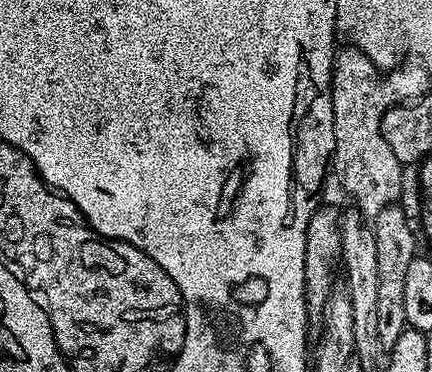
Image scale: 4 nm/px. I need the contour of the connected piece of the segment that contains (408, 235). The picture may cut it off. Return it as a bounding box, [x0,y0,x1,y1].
[373,206,416,350]

